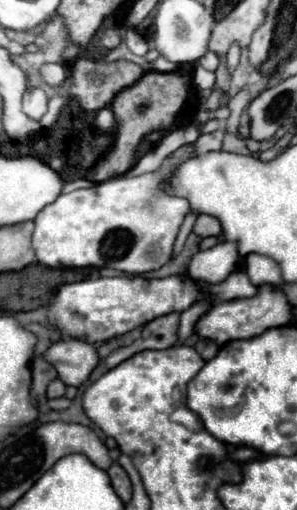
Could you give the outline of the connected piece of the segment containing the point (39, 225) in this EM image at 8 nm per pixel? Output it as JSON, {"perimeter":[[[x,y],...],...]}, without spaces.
{"perimeter":[[[185,144],[181,146],[179,150],[175,150],[173,154],[169,154],[165,158],[165,162],[161,164],[159,170],[155,172],[147,172],[147,174],[141,174],[141,176],[115,176],[111,180],[105,180],[93,188],[83,188],[83,190],[75,190],[75,192],[69,192],[69,194],[61,194],[55,202],[51,202],[49,206],[45,206],[37,218],[35,218],[35,232],[33,232],[33,248],[35,248],[35,254],[37,254],[37,260],[47,266],[47,268],[87,268],[87,266],[109,266],[109,268],[117,268],[117,270],[123,270],[123,272],[129,272],[129,274],[143,274],[143,272],[149,272],[149,270],[157,270],[161,268],[163,264],[169,262],[171,254],[173,254],[173,244],[175,244],[175,238],[179,234],[179,228],[183,224],[183,218],[185,218],[185,212],[189,212],[189,202],[185,198],[177,198],[177,196],[169,196],[163,192],[163,184],[167,182],[167,172],[173,172],[179,168],[179,164],[183,164],[185,160],[189,160],[189,156],[195,156],[195,146],[193,144]]]}

